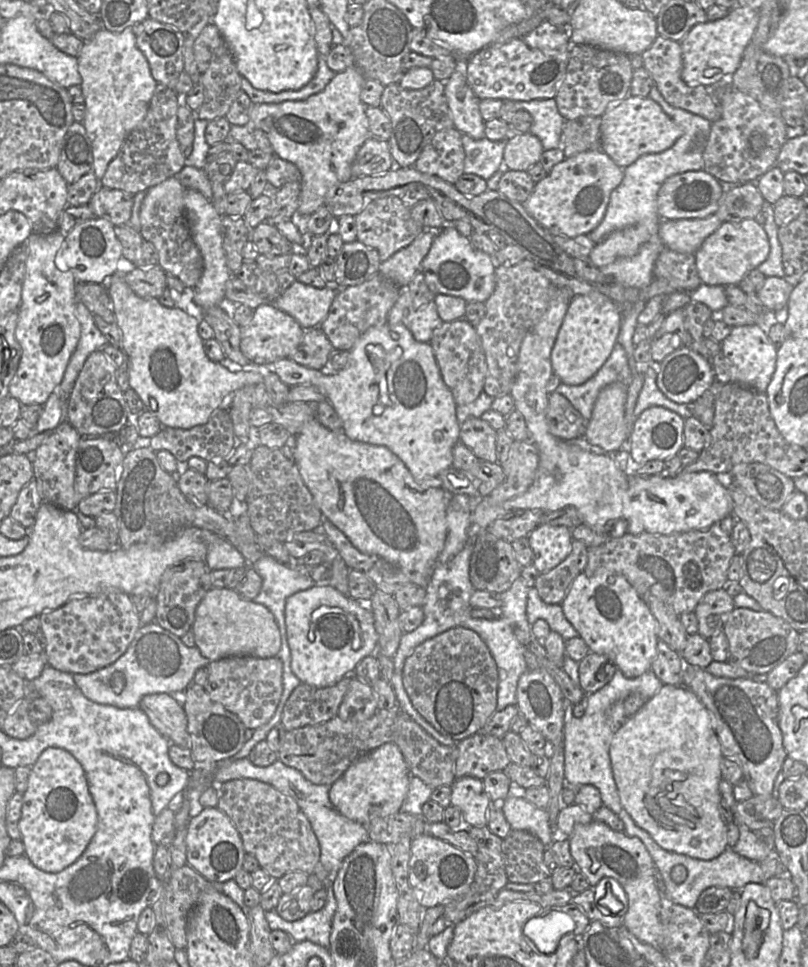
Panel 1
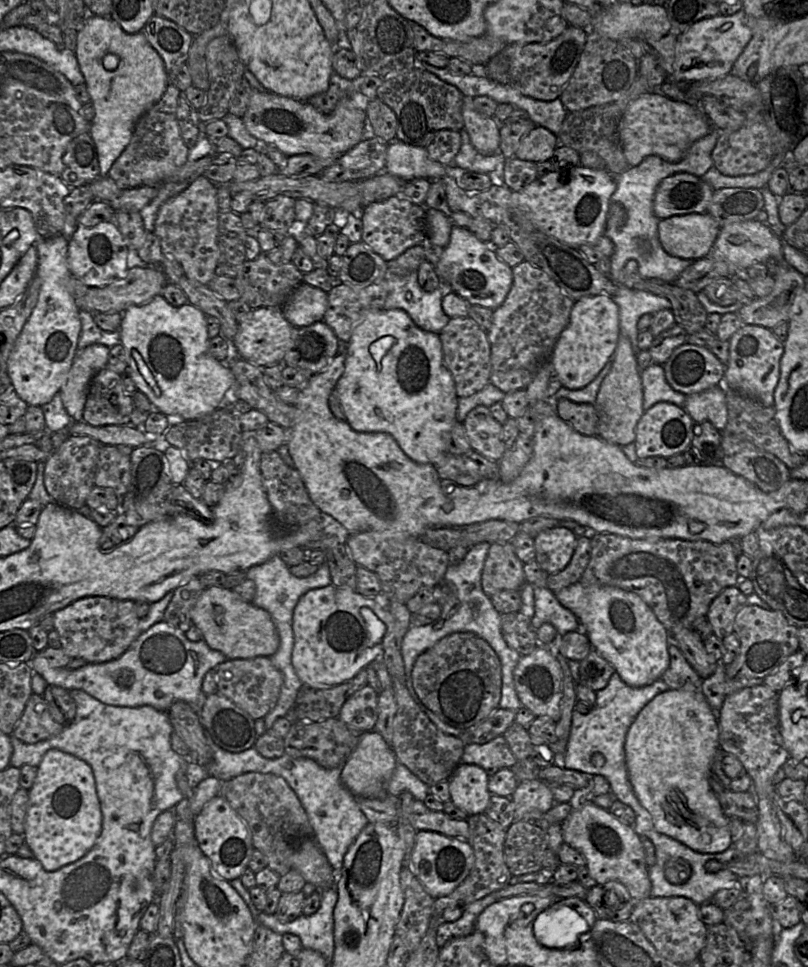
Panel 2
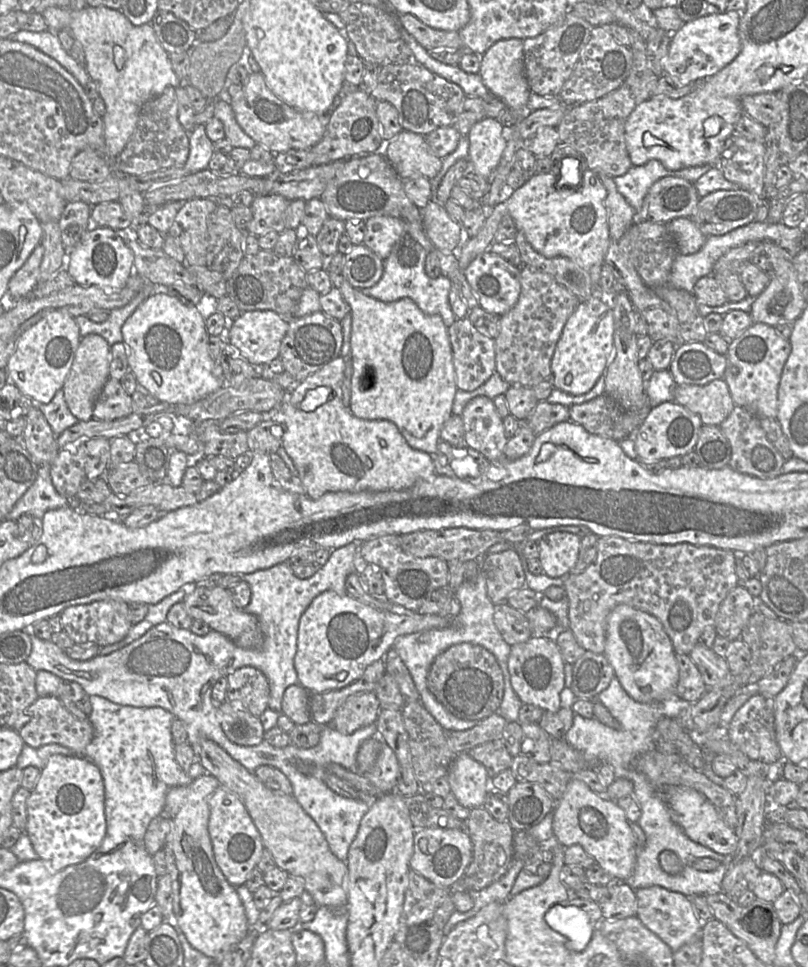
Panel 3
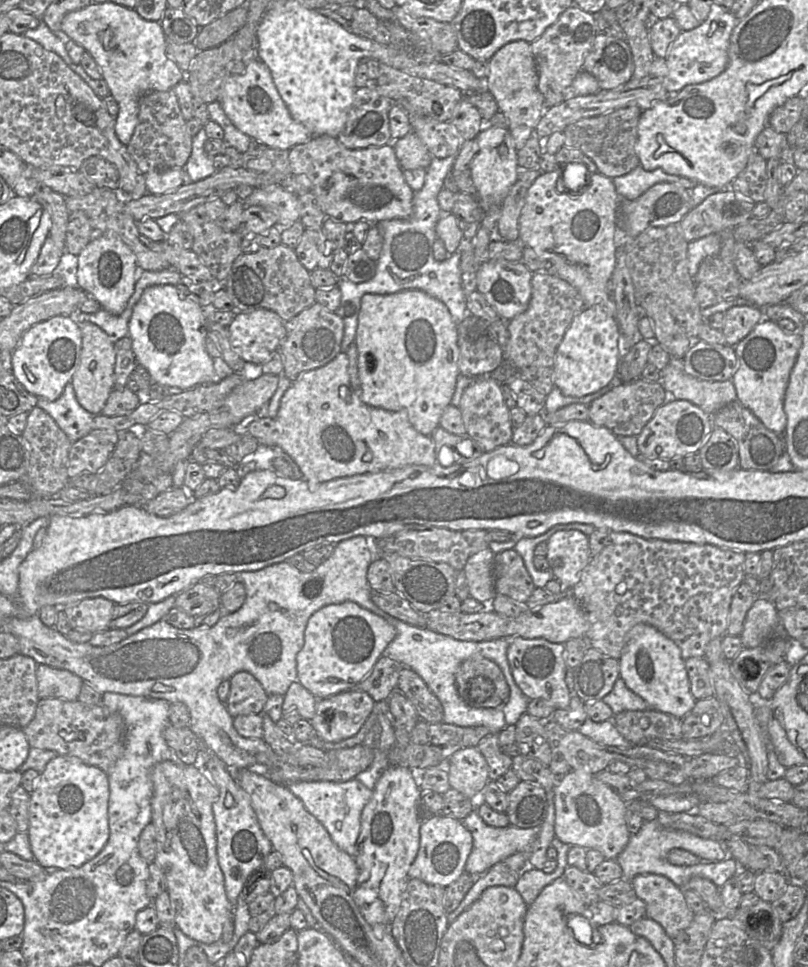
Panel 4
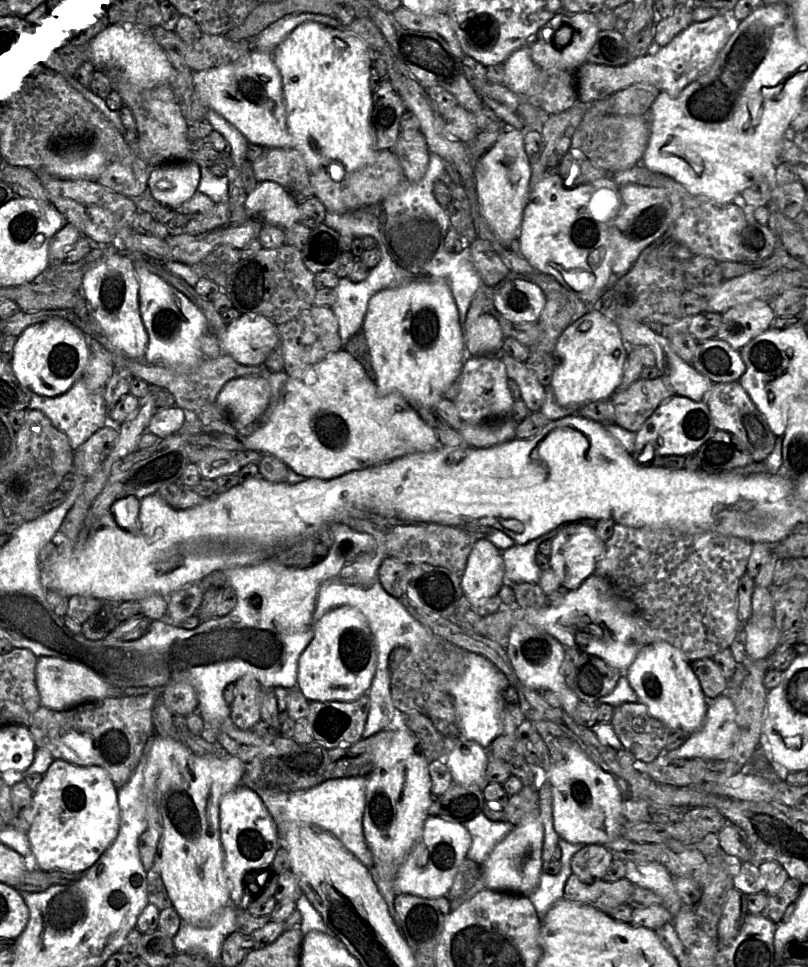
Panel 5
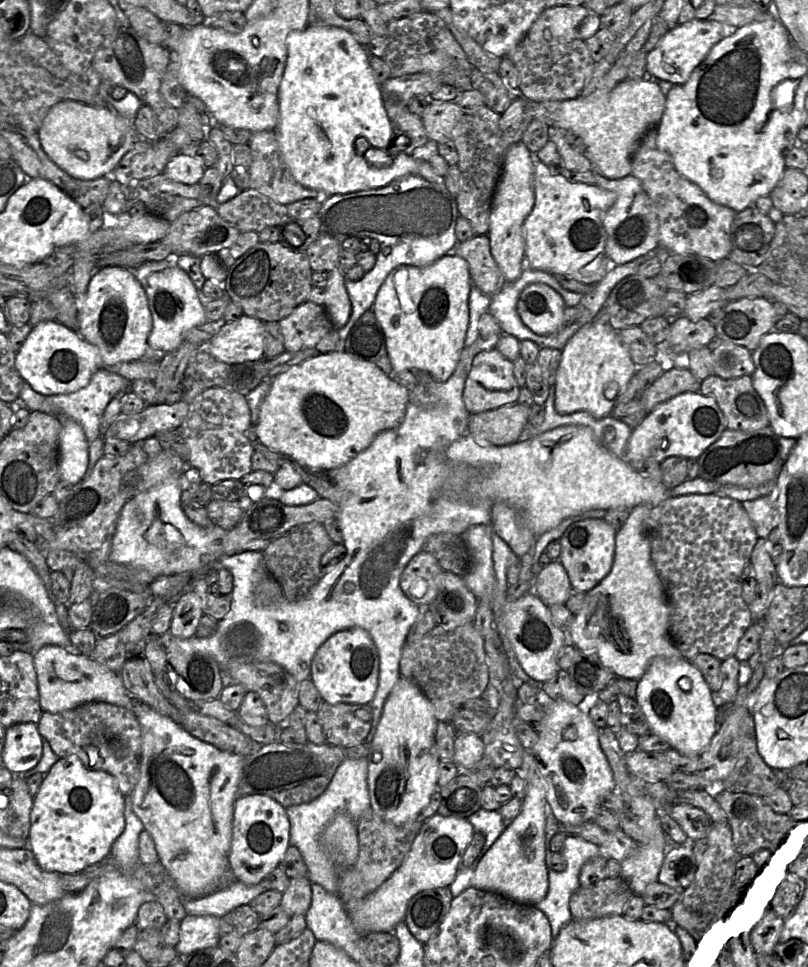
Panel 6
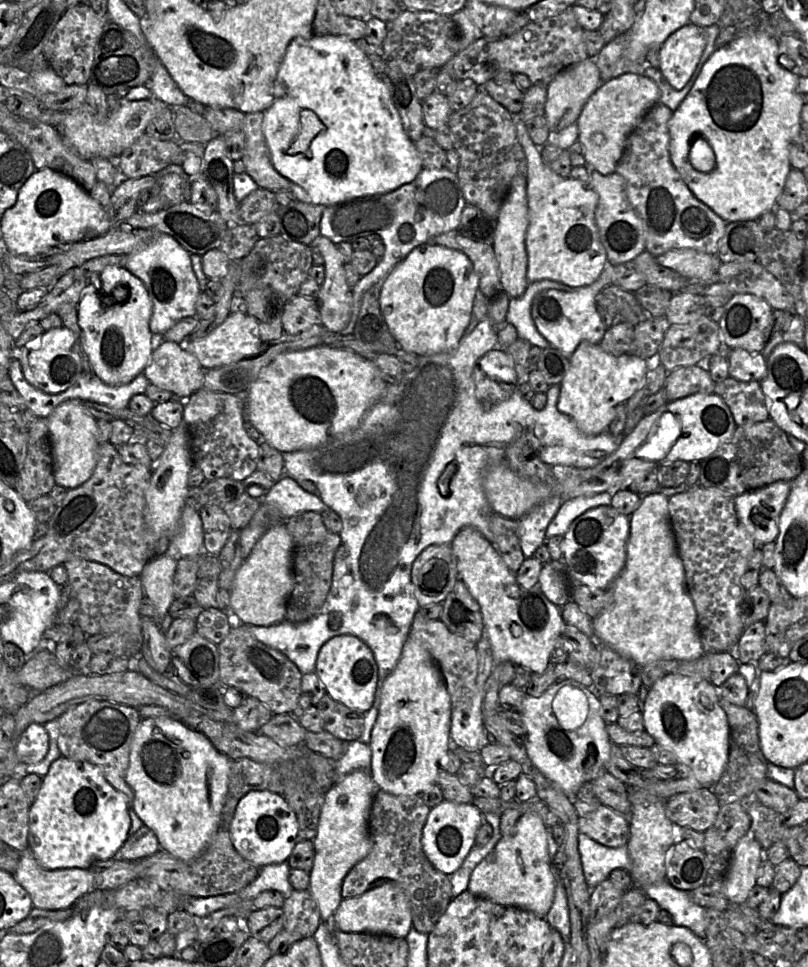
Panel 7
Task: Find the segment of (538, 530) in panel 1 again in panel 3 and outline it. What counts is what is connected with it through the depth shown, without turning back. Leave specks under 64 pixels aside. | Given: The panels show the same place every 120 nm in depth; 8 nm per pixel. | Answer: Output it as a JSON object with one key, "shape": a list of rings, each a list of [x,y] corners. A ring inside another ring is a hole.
{"shape":[[[554,532],[539,542],[539,561],[546,575],[551,578],[566,577],[575,567],[581,538],[569,532]]]}

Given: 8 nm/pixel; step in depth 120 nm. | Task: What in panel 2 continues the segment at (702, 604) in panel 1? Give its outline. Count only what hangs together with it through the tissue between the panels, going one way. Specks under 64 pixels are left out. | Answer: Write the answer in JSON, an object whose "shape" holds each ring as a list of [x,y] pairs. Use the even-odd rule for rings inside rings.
{"shape":[[[736,586],[724,589],[710,604],[706,614],[713,634],[720,639],[733,634],[737,613],[746,605],[747,596]]]}

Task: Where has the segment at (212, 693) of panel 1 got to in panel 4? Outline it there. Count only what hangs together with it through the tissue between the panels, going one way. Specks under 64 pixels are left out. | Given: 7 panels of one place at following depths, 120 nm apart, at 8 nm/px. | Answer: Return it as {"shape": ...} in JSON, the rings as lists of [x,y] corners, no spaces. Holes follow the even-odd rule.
{"shape":[[[246,671],[237,672],[230,678],[229,682],[230,692],[226,707],[233,718],[263,712],[268,695],[252,674]]]}

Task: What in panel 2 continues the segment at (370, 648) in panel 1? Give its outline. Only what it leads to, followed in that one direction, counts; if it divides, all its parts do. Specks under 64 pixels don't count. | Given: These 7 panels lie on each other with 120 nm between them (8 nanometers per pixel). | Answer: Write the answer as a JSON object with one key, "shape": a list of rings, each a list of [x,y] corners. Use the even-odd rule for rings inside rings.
{"shape":[[[333,584],[309,590],[299,598],[293,611],[294,670],[304,686],[323,689],[340,685],[374,660],[381,660],[384,641],[394,626],[393,615],[373,598]]]}

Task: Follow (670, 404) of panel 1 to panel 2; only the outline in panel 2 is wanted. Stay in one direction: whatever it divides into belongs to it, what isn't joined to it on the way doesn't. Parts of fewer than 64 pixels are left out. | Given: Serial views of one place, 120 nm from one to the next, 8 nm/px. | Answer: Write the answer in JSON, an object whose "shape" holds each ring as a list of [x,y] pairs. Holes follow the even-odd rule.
{"shape":[[[652,363],[641,371],[641,383],[644,412],[659,402],[668,402],[679,407],[684,406],[686,395],[674,390],[669,385],[662,365]]]}

